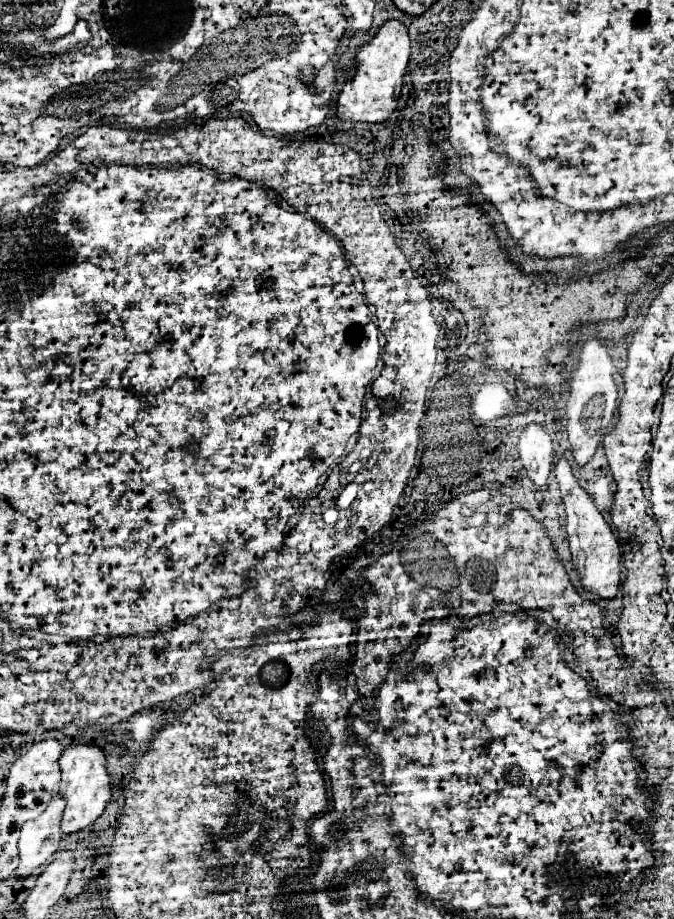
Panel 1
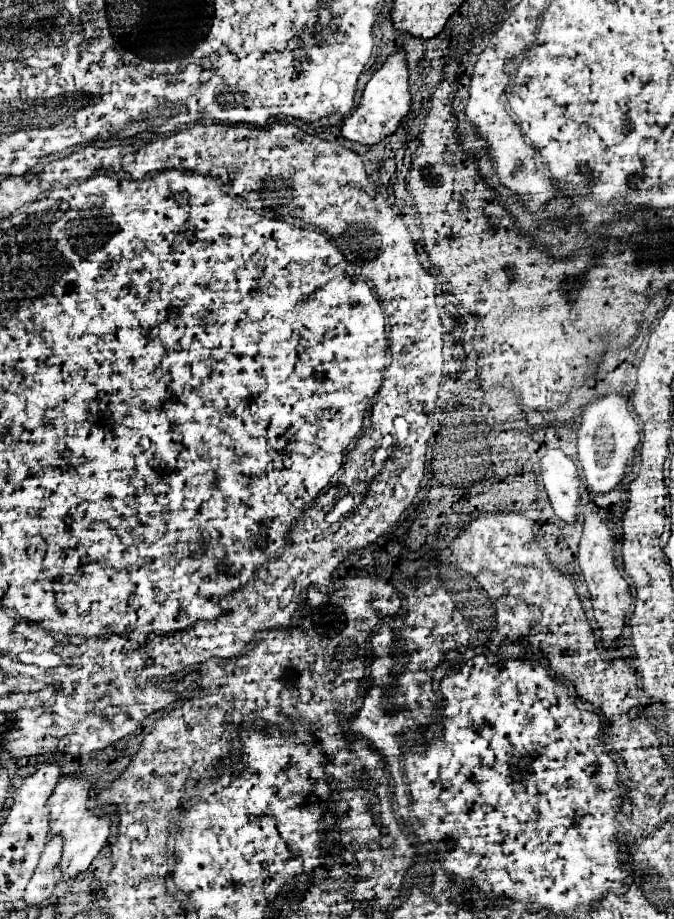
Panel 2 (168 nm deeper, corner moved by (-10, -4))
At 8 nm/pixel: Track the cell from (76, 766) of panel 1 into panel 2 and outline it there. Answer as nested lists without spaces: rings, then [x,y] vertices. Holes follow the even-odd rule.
[[[64,778],[56,784],[48,806],[50,806],[50,834],[62,836],[64,840],[64,852],[58,862],[58,868],[62,870],[64,880],[78,878],[82,872],[86,872],[92,864],[92,860],[98,856],[98,852],[106,846],[110,836],[110,820],[108,816],[92,816],[86,808],[88,804],[88,790],[90,782],[86,778]]]

